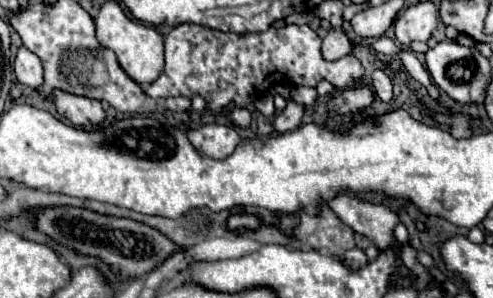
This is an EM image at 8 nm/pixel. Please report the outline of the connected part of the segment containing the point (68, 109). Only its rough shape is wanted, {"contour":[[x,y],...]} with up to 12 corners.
{"contour":[[55,91],[55,107],[71,125],[91,129],[105,121],[95,99]]}

